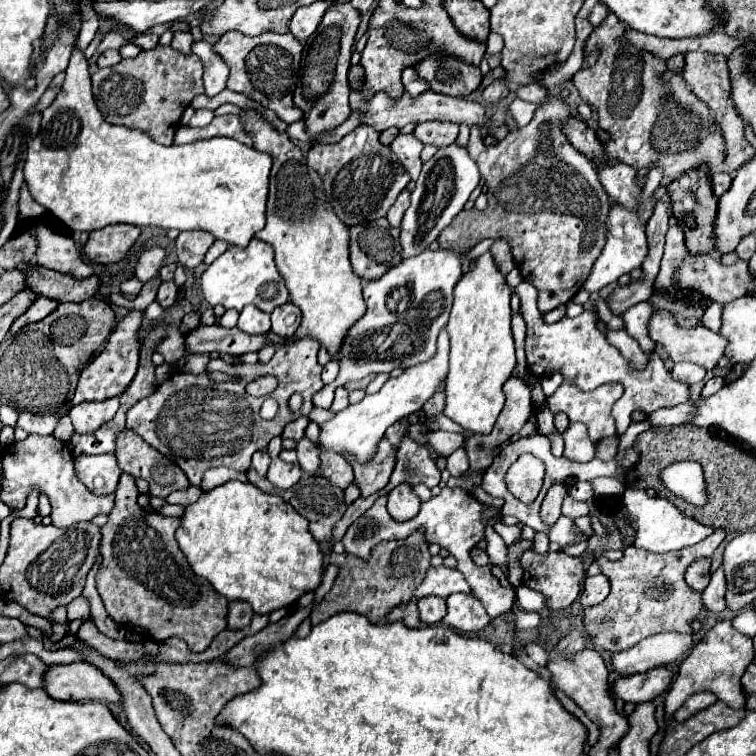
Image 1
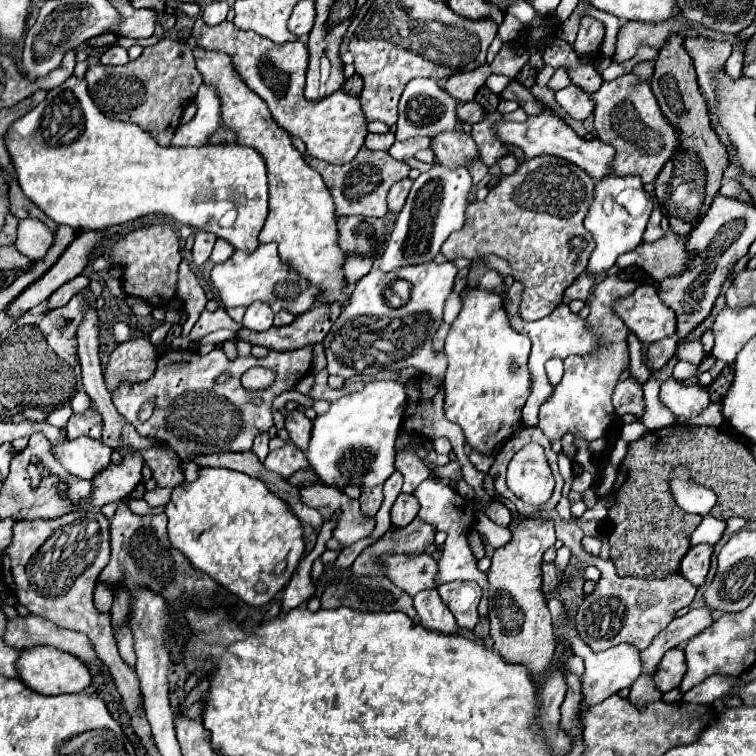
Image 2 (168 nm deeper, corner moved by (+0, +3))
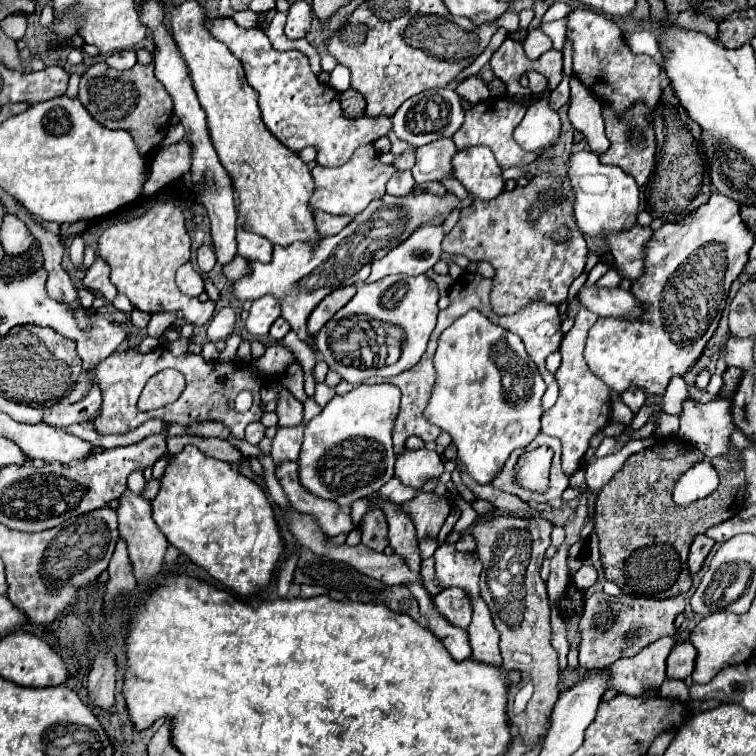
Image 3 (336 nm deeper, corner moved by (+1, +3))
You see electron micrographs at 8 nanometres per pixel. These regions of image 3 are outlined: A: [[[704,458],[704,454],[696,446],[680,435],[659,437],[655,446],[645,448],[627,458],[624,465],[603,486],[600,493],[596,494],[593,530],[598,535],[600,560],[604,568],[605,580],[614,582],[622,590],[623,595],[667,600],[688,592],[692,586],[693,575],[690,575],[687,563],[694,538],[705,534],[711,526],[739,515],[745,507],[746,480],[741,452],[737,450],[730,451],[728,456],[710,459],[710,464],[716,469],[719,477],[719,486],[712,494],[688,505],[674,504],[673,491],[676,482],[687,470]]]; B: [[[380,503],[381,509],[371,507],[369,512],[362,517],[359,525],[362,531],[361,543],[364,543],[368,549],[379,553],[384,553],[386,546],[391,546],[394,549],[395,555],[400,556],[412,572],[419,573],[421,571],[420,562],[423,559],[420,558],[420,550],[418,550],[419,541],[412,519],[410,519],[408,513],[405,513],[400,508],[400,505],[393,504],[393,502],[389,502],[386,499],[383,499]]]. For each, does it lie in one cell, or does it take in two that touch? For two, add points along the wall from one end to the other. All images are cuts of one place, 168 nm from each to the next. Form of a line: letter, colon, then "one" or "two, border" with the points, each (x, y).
A: one
B: two, border (381, 509), (387, 521), (389, 544)

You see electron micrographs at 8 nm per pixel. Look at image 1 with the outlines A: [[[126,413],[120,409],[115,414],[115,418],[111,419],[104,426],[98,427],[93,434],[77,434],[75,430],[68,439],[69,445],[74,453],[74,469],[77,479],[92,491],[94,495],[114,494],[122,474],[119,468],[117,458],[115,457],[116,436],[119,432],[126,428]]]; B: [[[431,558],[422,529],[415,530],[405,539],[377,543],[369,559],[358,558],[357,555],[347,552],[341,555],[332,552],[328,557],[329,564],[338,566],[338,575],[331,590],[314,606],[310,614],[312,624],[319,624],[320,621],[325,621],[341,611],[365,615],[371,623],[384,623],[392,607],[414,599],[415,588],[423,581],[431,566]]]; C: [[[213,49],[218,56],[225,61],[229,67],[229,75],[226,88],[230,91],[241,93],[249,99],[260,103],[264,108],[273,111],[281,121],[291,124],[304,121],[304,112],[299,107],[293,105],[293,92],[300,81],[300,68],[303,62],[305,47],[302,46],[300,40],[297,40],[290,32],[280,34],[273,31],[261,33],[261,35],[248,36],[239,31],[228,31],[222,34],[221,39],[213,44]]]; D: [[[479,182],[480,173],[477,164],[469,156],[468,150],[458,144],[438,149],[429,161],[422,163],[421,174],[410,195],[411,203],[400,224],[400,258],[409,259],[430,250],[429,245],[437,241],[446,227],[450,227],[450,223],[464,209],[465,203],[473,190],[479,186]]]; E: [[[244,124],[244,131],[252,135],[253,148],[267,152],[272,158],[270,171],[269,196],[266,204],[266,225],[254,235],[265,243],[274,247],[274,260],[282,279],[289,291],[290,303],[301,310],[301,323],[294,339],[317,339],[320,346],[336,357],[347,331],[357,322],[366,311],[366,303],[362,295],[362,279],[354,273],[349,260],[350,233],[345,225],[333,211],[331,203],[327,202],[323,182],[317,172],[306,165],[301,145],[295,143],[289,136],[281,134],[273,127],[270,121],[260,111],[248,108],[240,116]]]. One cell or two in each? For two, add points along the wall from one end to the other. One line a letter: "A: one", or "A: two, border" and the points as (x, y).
A: two, border (114, 454), (80, 453), (74, 456)
B: one
C: one
D: one
E: one

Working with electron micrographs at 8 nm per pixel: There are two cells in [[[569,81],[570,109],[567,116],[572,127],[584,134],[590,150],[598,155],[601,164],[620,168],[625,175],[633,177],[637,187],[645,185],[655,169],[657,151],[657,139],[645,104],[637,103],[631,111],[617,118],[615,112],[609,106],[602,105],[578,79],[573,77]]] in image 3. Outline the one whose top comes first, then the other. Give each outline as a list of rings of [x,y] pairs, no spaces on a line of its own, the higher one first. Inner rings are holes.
[[[575,77],[569,80],[570,109],[567,112],[569,122],[576,131],[584,134],[593,154],[601,155],[608,151],[610,142],[605,133],[605,120],[602,115],[603,105],[592,92]]]
[[[637,103],[631,111],[626,112],[621,118],[617,118],[609,106],[603,105],[602,115],[610,146],[608,151],[599,157],[600,163],[620,168],[625,172],[625,175],[633,177],[633,180],[637,182],[637,187],[645,185],[655,169],[655,153],[657,151],[657,139],[652,122],[649,121],[649,111],[646,110],[645,104]]]

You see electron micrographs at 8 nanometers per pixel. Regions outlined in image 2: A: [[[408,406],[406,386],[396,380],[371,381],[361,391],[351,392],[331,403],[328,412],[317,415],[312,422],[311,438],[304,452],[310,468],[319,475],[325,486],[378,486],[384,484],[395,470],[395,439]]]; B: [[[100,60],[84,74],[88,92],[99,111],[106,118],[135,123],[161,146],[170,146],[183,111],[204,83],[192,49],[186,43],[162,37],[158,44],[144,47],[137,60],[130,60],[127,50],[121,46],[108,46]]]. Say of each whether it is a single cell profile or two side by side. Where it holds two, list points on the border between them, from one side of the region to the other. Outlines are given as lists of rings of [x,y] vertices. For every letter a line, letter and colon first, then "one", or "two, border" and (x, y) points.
A: one
B: two, border (130, 60), (123, 65), (99, 63)

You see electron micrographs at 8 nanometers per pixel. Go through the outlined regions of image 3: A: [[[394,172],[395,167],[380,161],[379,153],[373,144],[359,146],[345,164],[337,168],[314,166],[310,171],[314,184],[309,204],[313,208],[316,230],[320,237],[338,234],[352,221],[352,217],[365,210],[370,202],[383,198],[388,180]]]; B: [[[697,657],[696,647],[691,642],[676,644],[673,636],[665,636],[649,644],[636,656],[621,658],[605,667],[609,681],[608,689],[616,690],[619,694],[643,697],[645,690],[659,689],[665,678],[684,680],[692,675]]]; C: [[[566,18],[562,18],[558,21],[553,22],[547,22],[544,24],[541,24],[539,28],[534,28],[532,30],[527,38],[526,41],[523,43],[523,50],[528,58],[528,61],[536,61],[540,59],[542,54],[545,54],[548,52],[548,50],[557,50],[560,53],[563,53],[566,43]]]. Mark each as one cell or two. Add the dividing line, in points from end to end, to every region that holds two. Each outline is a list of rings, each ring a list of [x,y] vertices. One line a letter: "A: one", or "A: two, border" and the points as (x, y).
A: two, border (313, 209), (321, 209), (333, 214), (344, 214), (351, 218)
B: two, border (675, 643), (670, 648), (666, 658), (665, 674), (667, 677)
C: two, border (540, 26), (552, 41), (553, 48)

